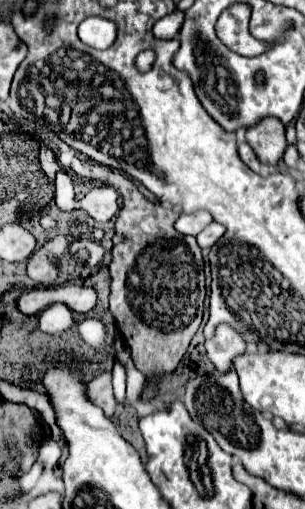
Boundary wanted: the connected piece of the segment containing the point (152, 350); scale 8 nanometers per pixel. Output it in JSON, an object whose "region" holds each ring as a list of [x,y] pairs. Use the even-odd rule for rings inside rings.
{"region":[[[74,158],[70,164],[72,172],[80,178],[98,178],[100,182],[116,188],[122,196],[122,210],[116,218],[116,232],[130,236],[124,244],[112,248],[112,284],[110,284],[110,312],[116,318],[116,324],[120,328],[120,334],[124,338],[124,344],[132,352],[132,360],[140,372],[146,376],[152,376],[152,372],[172,372],[182,356],[186,354],[186,348],[196,334],[200,322],[202,322],[202,306],[204,306],[204,258],[202,250],[196,244],[196,238],[182,236],[174,230],[174,222],[178,214],[174,210],[162,210],[162,206],[156,206],[150,202],[138,186],[124,174],[104,168],[94,160],[82,160]]]}

